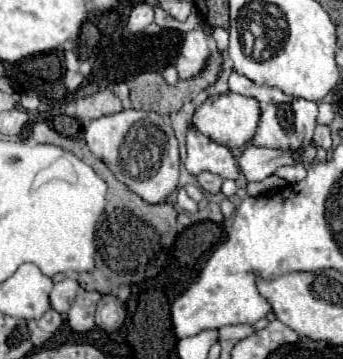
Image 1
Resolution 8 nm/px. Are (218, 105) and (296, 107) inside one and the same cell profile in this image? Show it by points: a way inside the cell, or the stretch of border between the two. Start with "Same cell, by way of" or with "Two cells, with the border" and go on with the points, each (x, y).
Two cells, with the border (230, 91), (254, 98), (259, 103), (260, 116), (258, 126), (249, 144)

